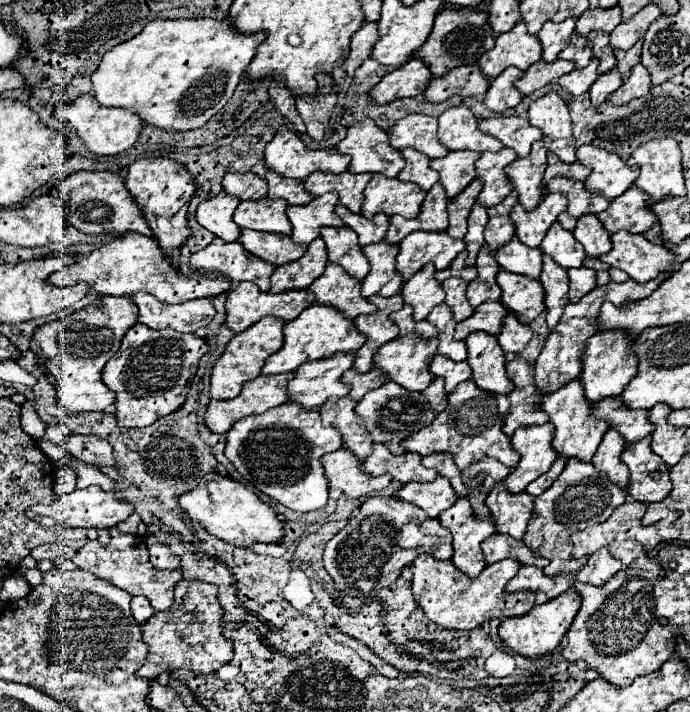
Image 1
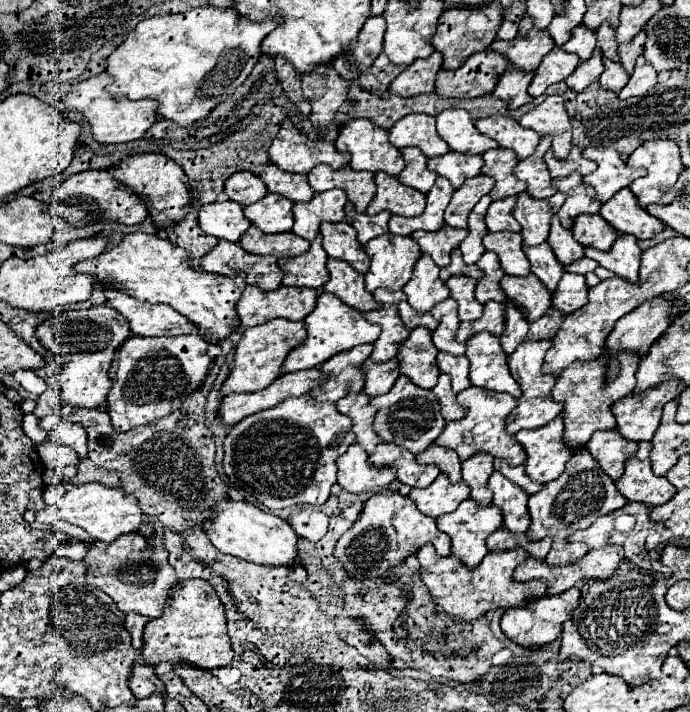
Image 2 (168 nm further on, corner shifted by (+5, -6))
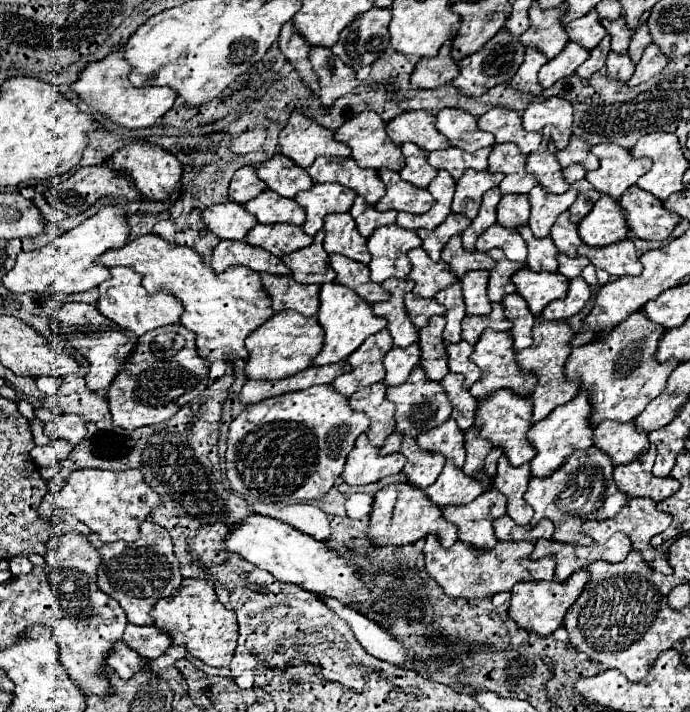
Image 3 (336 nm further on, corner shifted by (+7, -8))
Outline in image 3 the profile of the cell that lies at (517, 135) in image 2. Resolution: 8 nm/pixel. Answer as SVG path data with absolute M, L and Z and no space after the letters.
M491 108L477 120L479 128L491 132L495 142L513 142L527 156L541 144L541 132L527 132L521 126L521 116L509 108Z

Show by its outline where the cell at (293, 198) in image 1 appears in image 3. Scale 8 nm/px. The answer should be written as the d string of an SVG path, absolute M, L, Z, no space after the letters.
M279 152L271 160L261 164L257 168L257 174L267 184L267 188L271 188L283 198L295 198L297 192L303 192L313 186L307 170L295 166L295 162L291 162Z

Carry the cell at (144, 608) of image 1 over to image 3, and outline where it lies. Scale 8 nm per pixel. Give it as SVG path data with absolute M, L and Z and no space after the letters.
M129 624L123 634L123 642L143 658L159 658L171 646L171 638L157 626L135 626Z

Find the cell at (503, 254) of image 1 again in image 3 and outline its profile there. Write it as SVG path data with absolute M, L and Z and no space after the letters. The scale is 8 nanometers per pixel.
M493 224L487 228L475 242L475 248L479 252L489 252L491 248L505 250L507 258L513 262L525 262L527 260L527 246L521 234L515 228L505 228L501 224Z

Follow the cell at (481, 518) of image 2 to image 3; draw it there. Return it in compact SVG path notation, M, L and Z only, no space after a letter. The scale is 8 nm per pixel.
M489 488L479 498L461 506L445 506L443 516L459 526L459 540L479 550L491 550L497 544L493 520L505 514L505 498L499 490Z

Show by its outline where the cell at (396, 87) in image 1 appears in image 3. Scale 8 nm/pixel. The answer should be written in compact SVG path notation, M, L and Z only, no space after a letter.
M447 42L437 56L421 58L411 74L415 88L435 88L451 82L459 74L457 62L451 58L451 42Z

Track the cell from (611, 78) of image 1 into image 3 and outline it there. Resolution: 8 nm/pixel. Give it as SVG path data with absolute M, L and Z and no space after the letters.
M609 52L607 56L607 76L615 78L615 80L623 80L627 82L633 76L635 70L635 62L629 58L627 52L617 54L617 52Z

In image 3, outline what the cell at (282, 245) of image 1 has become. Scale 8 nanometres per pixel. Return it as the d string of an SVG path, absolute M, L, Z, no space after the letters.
M257 224L247 236L245 242L251 246L259 246L269 250L275 256L285 256L291 254L299 248L305 248L313 242L313 236L307 236L301 226L291 226L291 224Z

